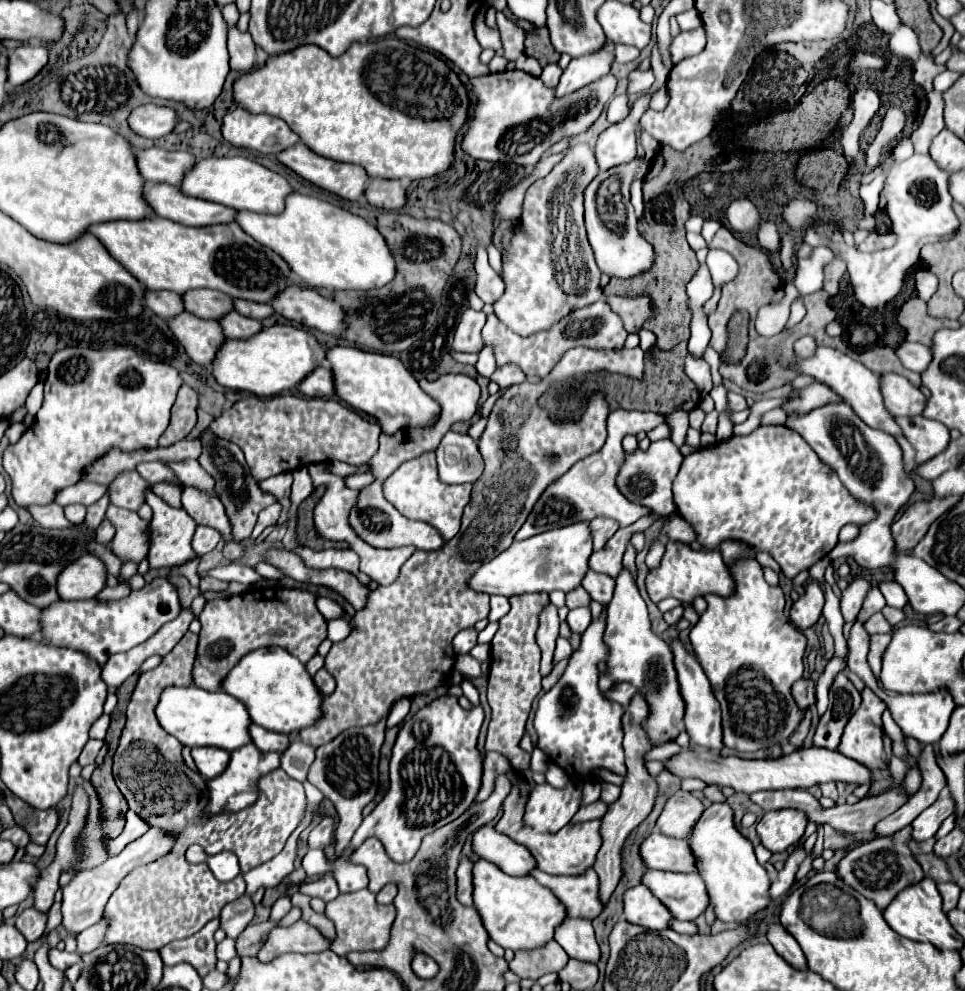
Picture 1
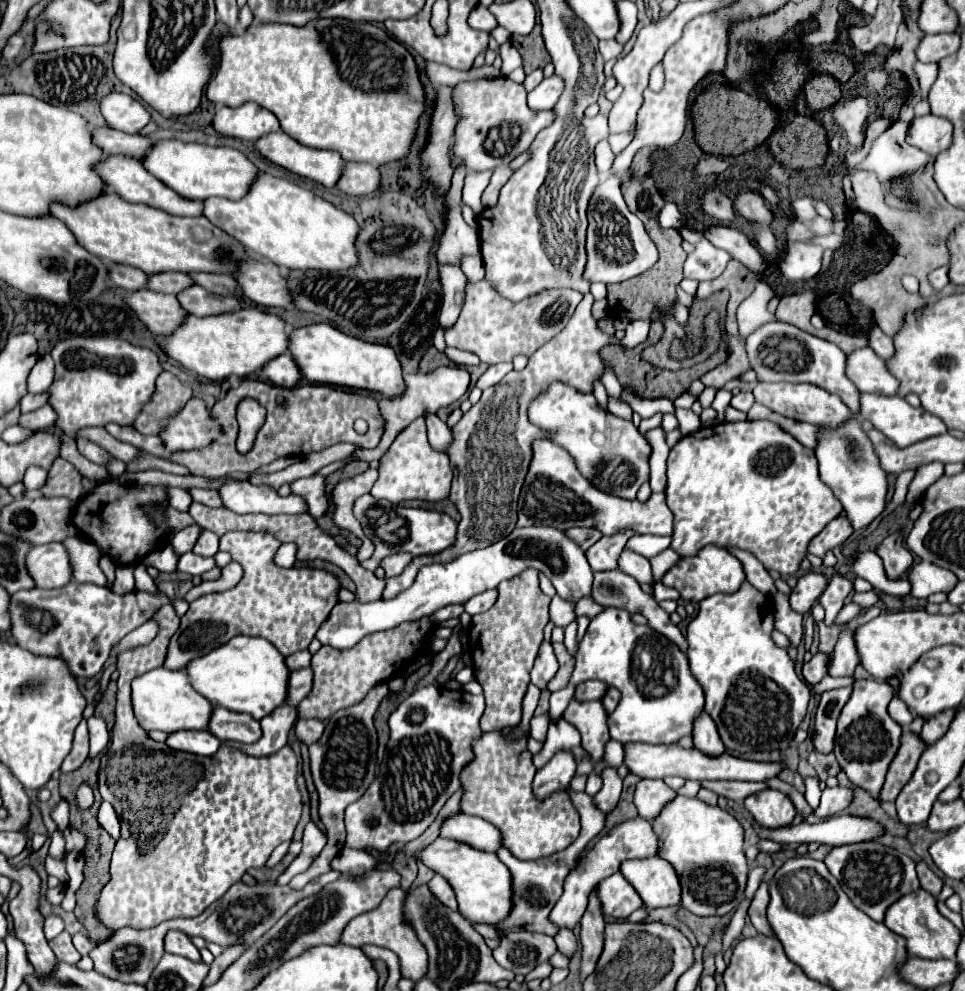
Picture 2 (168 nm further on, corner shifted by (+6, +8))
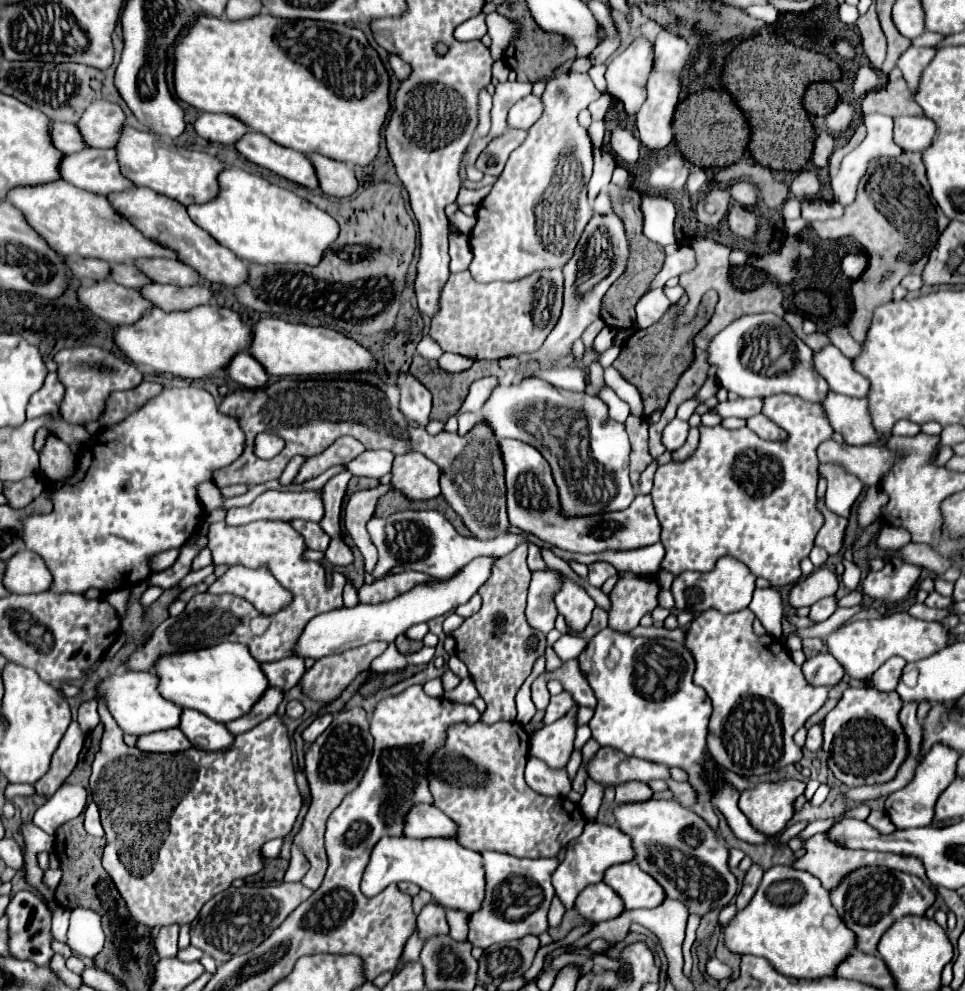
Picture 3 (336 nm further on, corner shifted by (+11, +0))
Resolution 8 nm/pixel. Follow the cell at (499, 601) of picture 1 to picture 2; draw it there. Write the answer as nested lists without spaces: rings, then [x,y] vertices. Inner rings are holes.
[[[487,590],[487,592],[481,592],[481,594],[473,596],[471,600],[467,600],[463,604],[463,608],[465,608],[465,612],[469,612],[473,616],[473,614],[481,614],[481,612],[489,610],[495,604],[495,600],[497,600],[497,592],[495,590]]]

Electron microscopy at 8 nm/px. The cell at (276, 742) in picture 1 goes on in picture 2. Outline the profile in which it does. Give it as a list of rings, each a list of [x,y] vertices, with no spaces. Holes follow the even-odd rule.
[[[215,706],[213,716],[209,718],[209,728],[213,736],[221,742],[239,742],[239,744],[253,744],[261,738],[261,726],[249,714],[229,712],[227,708]]]

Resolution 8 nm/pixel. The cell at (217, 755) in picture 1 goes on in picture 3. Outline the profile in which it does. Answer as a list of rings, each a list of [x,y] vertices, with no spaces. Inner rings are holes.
[[[170,728],[168,732],[154,732],[152,736],[140,736],[138,748],[144,752],[184,752],[192,744],[180,728]]]

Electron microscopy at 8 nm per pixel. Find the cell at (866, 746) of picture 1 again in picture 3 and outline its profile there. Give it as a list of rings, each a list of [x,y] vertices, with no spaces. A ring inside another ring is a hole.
[[[870,686],[848,688],[824,718],[824,752],[828,754],[828,768],[848,788],[876,786],[890,782],[902,762],[908,748],[898,722],[900,696],[896,692],[884,694]]]

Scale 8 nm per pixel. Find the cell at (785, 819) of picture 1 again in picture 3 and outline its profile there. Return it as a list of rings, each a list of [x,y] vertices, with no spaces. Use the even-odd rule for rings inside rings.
[[[780,780],[760,782],[740,794],[740,810],[748,816],[750,824],[768,834],[778,836],[794,816],[792,802],[804,794],[804,782]]]

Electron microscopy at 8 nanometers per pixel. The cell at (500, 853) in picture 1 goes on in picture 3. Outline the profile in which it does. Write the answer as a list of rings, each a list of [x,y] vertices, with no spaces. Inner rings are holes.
[[[418,806],[408,812],[408,826],[404,832],[408,838],[456,838],[456,822],[440,812],[436,806]]]

